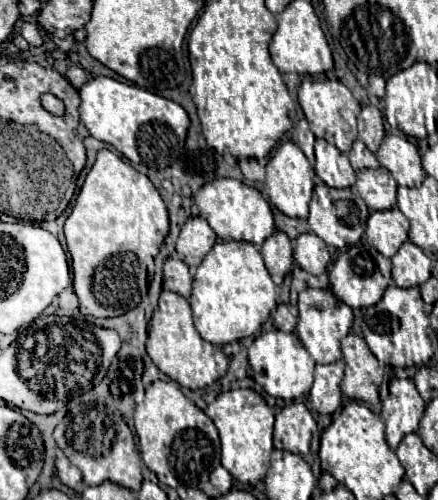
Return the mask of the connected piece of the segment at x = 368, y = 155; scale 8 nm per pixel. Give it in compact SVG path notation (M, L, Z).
M356 140L354 142L354 146L352 146L352 150L350 150L350 154L348 154L348 158L350 158L350 164L352 164L352 168L354 170L364 170L364 168L378 168L380 164L378 164L378 160L376 160L376 156L360 142L360 140Z

